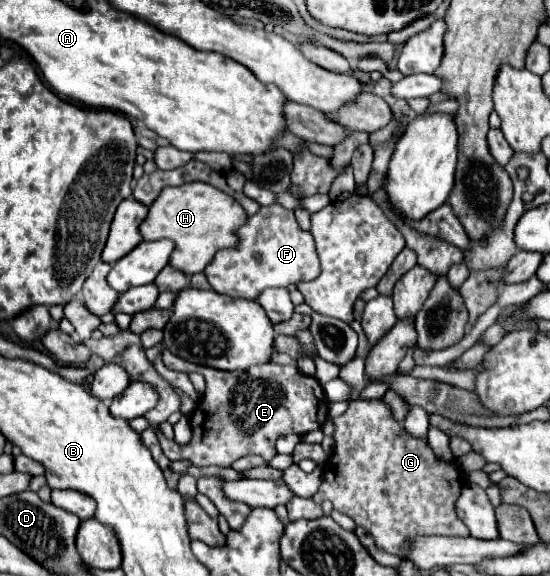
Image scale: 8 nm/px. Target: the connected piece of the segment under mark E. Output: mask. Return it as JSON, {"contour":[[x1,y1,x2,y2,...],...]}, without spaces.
{"contour":[[170,350,162,352,162,362,172,370,200,372,206,378,206,392,190,420,192,442,180,446,174,440,166,440,162,432,156,432,162,452,170,460,190,460,198,468,230,468,234,460,258,454,266,464,270,464,276,456,274,444,282,434,308,434,322,428,328,418,328,402,320,382,298,372,296,366,278,366,268,362,250,370,224,372,182,360]]}

